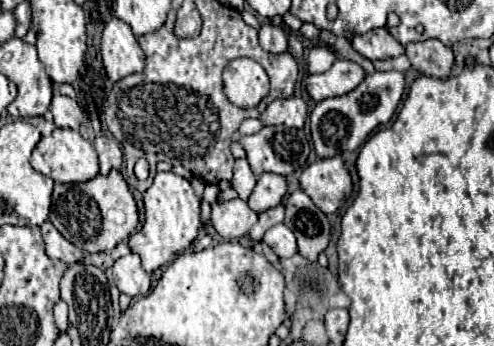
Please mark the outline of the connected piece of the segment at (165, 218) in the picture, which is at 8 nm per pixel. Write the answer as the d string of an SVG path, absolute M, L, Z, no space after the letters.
M157 172L153 184L143 194L145 202L145 222L139 232L129 236L131 252L141 256L141 264L145 272L153 272L163 264L175 260L183 250L191 248L199 228L201 228L201 198L195 196L189 180L173 174L173 172Z

